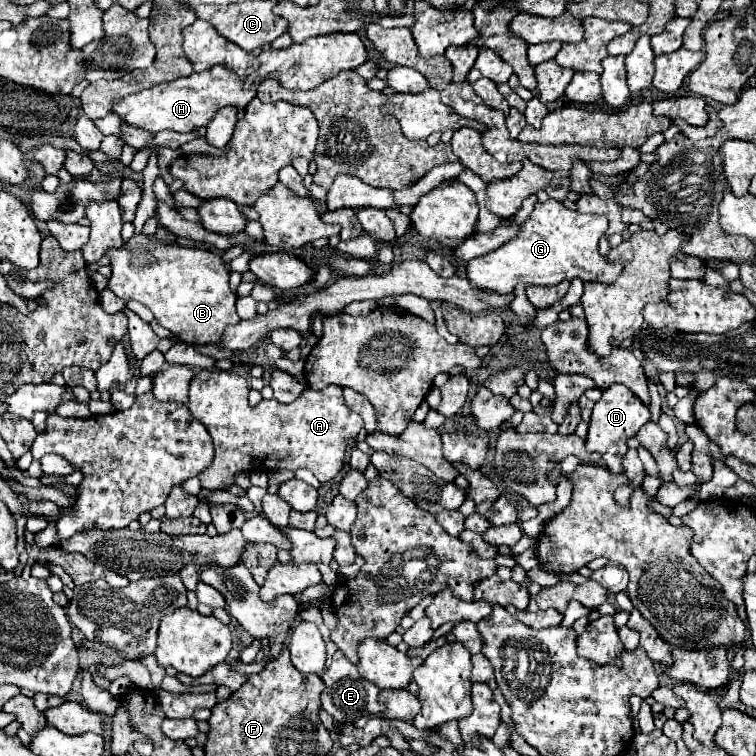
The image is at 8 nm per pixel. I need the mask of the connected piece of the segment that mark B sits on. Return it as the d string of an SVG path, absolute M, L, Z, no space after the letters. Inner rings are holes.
M134 235L124 247L106 251L112 259L112 277L108 289L114 291L124 301L138 301L154 313L158 325L170 329L174 337L188 345L208 345L218 343L222 333L228 325L240 321L236 313L236 295L232 293L228 279L230 279L230 265L224 263L218 255L204 251L204 249L188 249L180 245L162 245L154 237Z

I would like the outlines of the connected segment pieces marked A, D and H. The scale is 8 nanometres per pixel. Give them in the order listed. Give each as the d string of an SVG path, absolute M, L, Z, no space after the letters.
M216 371L208 381L194 377L190 383L188 409L208 429L216 451L212 465L202 471L198 479L204 489L222 491L234 485L236 473L252 471L256 463L264 463L266 459L268 469L262 469L266 473L282 469L296 471L304 467L310 469L320 483L328 483L342 471L346 447L364 427L362 417L348 409L342 387L338 385L328 385L322 391L306 389L290 405L270 399L250 407L246 379L228 371Z
M610 385L608 389L602 391L600 401L594 405L590 429L588 429L588 437L586 437L586 449L590 453L598 451L604 459L606 469L610 469L610 473L618 473L618 471L622 471L622 459L628 451L626 441L630 437L634 437L638 433L638 429L648 421L650 421L650 411L628 387Z
M218 65L214 69L192 73L190 77L176 79L170 83L160 83L160 85L154 85L152 89L112 101L112 113L118 115L130 127L144 129L152 135L164 129L170 129L176 133L190 133L198 127L204 127L212 119L212 115L224 105L234 105L238 109L244 109L244 105L248 105L256 97L256 87L258 85L244 89L242 79L238 79L230 69L224 69L222 65Z

